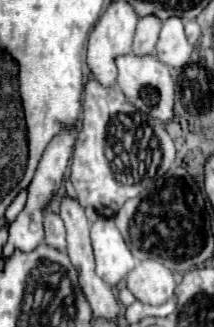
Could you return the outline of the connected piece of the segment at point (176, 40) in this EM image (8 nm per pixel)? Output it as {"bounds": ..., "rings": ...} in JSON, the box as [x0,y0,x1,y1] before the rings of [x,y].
{"bounds":[156,16,192,68],"rings":[[[172,16],[162,24],[156,56],[158,60],[162,60],[162,64],[170,68],[182,68],[190,60],[190,54],[192,54],[192,46],[186,40],[182,20]]]}

